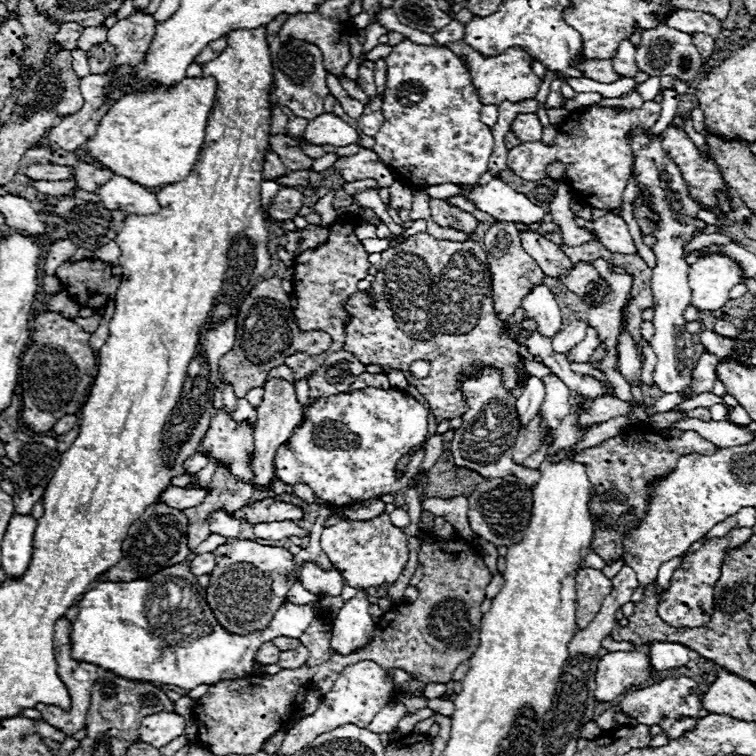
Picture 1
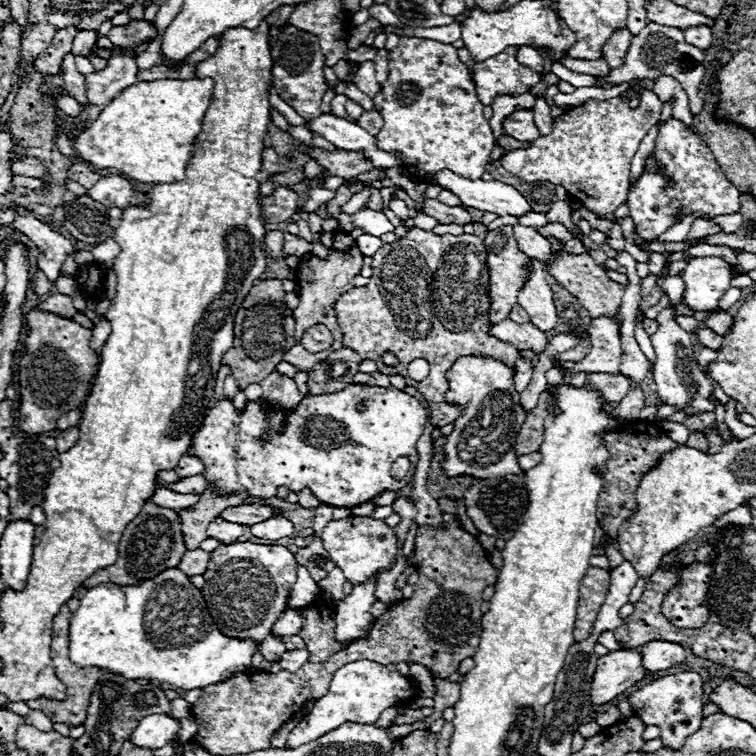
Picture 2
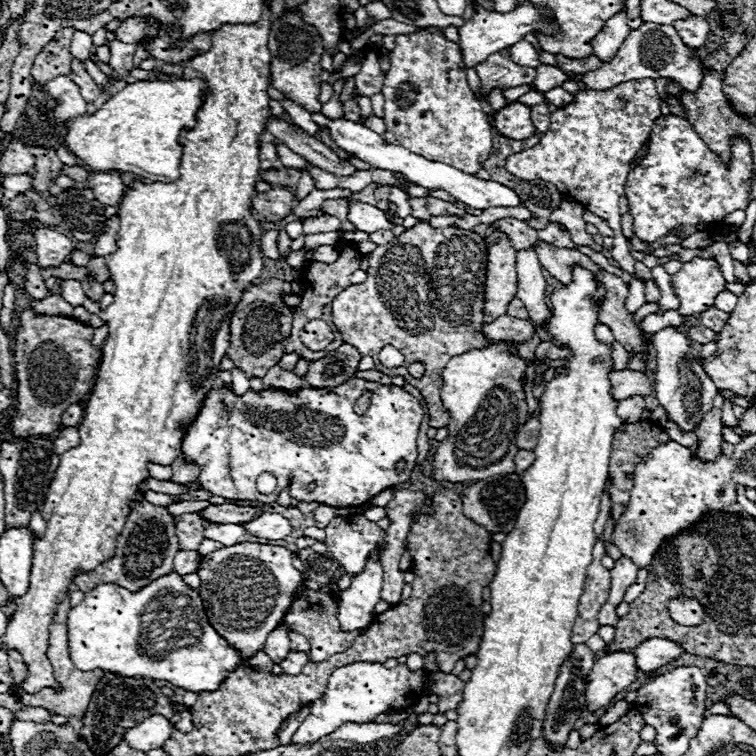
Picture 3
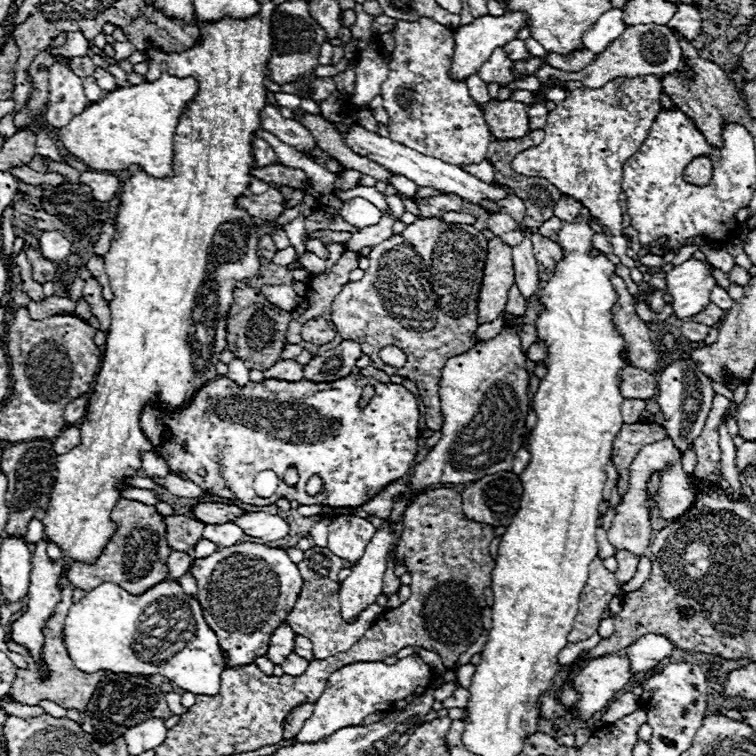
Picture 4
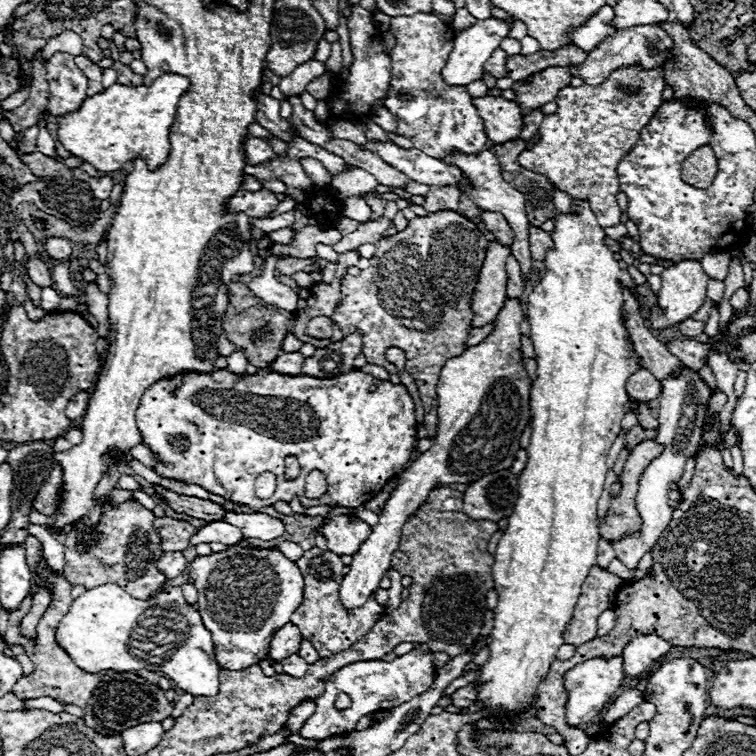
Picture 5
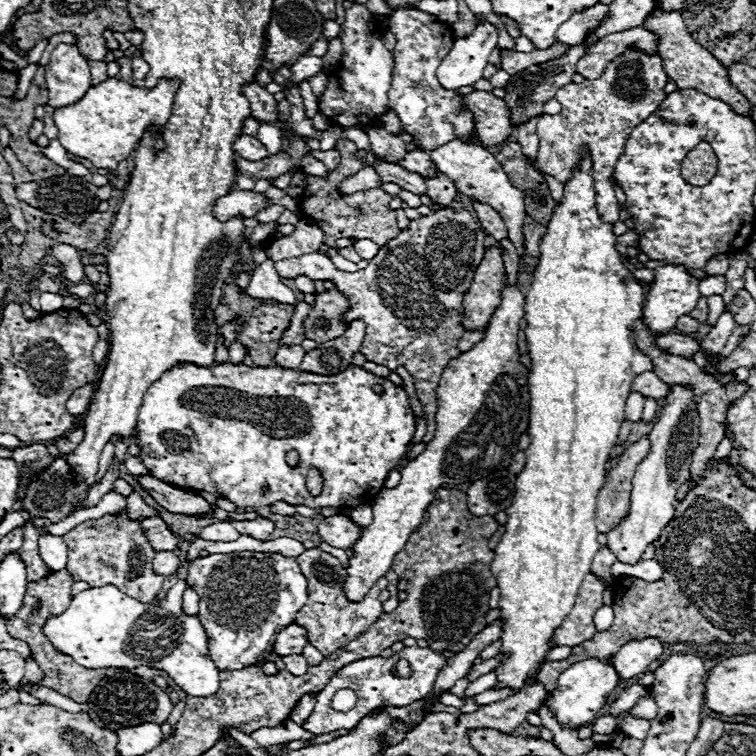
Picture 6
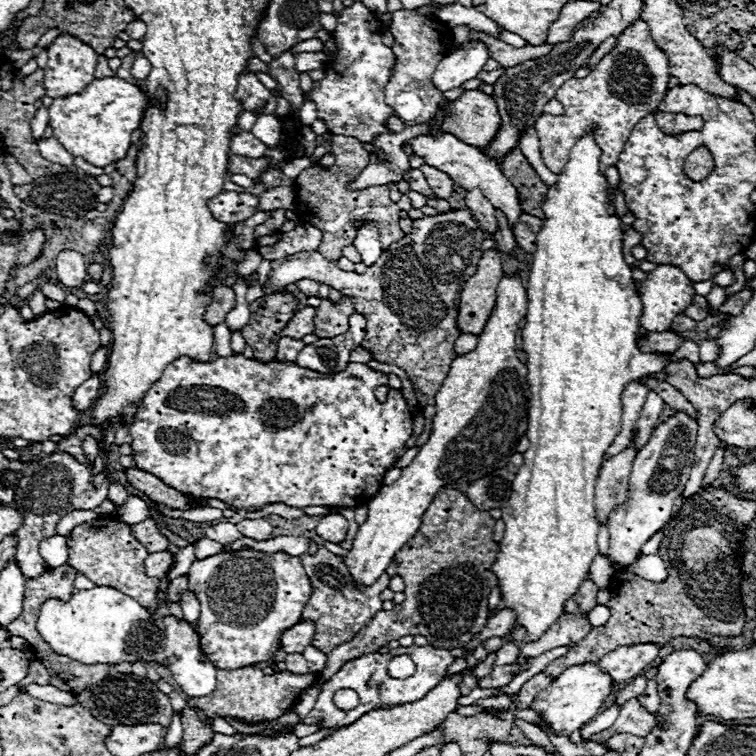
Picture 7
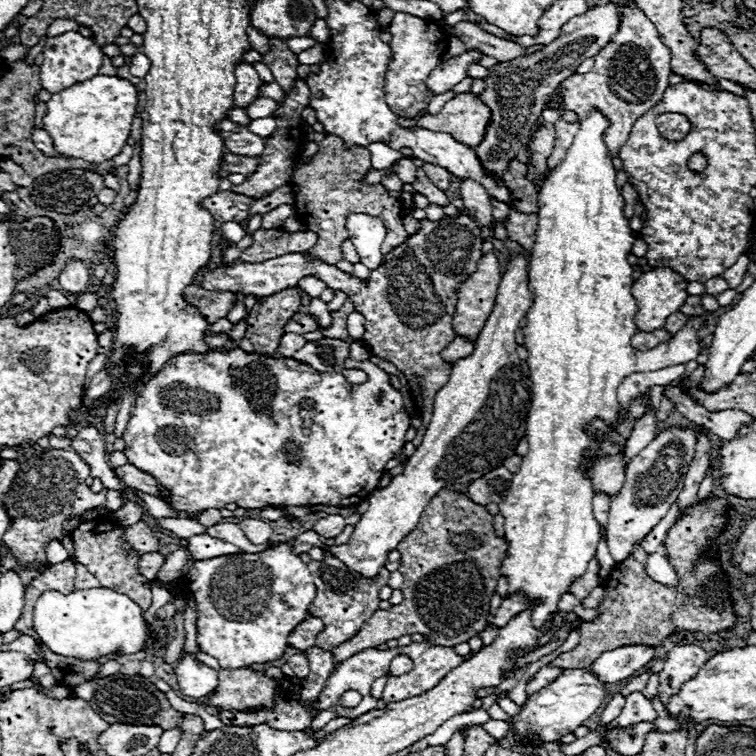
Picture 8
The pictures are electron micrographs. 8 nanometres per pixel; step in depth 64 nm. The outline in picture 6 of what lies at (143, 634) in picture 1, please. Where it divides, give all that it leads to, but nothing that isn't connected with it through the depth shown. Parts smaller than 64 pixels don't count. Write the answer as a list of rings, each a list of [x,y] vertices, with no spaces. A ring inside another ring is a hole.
[[[180,580],[156,602],[142,604],[116,586],[88,588],[72,598],[62,616],[50,618],[44,632],[56,650],[68,654],[84,668],[134,670],[148,666],[164,670],[188,696],[212,696],[220,686],[220,670],[210,660],[208,634],[198,616],[182,612],[184,590],[186,582]]]

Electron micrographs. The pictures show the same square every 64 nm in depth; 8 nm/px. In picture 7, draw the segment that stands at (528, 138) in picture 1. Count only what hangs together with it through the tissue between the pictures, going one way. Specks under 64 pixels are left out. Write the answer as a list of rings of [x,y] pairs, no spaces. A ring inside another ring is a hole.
[[[466,90],[458,100],[454,100],[452,104],[452,116],[444,116],[440,114],[440,118],[444,118],[444,130],[454,134],[458,140],[464,140],[472,146],[478,148],[486,148],[494,138],[496,132],[500,128],[500,116],[498,116],[498,108],[496,108],[496,100],[480,90]]]

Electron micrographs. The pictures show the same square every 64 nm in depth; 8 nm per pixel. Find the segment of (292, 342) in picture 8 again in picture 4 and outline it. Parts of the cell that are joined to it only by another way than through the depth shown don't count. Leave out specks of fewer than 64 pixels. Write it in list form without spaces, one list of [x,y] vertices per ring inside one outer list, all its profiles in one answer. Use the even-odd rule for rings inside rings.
[[[280,360],[276,362],[272,368],[268,368],[264,372],[266,378],[276,378],[276,380],[288,380],[288,382],[296,382],[302,380],[302,368],[294,362],[294,360]]]

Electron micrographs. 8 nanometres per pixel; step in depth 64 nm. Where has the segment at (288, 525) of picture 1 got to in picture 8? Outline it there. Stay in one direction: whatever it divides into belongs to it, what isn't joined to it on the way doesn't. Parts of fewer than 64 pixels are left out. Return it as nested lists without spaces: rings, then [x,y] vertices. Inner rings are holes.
[[[246,518],[246,520],[240,522],[240,528],[242,528],[242,532],[246,534],[246,538],[252,544],[264,544],[272,536],[270,524],[264,522],[264,520],[260,520],[260,518]]]

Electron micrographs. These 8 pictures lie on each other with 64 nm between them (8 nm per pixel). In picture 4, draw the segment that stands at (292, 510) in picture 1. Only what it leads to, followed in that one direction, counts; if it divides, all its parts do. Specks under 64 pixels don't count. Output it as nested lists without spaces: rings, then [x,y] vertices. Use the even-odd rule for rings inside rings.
[[[206,502],[206,504],[196,504],[192,506],[192,512],[198,520],[206,524],[222,524],[222,522],[234,522],[236,516],[246,514],[242,508],[232,506],[232,504],[216,504],[216,502]]]

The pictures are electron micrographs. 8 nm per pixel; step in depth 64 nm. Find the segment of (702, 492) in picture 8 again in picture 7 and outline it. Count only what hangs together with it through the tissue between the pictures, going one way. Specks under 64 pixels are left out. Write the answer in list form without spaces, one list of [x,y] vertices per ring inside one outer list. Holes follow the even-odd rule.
[[[723,441],[720,442],[702,481],[702,489],[712,485],[718,478],[719,473],[722,471],[722,464],[727,449],[727,444]]]

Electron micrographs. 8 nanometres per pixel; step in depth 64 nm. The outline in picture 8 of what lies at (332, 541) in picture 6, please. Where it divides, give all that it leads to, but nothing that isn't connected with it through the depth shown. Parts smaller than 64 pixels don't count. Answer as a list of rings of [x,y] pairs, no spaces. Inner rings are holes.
[[[330,514],[330,516],[316,522],[314,532],[324,536],[324,538],[336,538],[344,530],[344,526],[346,526],[346,522],[340,514]]]

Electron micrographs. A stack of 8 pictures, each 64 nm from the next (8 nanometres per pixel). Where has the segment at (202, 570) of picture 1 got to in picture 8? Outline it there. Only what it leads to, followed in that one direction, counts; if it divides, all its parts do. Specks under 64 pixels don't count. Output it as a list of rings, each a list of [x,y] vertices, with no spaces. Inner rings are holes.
[[[160,552],[142,554],[142,558],[140,558],[140,574],[146,576],[148,580],[156,580],[158,578],[158,570],[162,568],[164,562],[166,562],[166,556],[160,554]]]

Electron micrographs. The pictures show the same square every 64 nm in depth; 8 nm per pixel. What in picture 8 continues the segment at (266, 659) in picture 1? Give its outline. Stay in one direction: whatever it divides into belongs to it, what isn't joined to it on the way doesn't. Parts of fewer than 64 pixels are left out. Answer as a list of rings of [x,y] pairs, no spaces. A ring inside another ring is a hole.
[[[310,616],[308,620],[304,620],[304,624],[300,624],[300,628],[296,628],[296,632],[292,632],[292,636],[288,636],[288,646],[296,650],[310,648],[322,628],[324,628],[322,620]]]

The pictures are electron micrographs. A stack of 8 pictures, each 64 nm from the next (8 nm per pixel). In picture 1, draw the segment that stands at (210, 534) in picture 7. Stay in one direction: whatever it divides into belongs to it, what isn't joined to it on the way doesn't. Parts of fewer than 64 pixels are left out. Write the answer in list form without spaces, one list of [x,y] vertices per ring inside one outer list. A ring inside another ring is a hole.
[[[224,508],[212,512],[210,516],[210,528],[214,534],[222,534],[226,538],[236,538],[240,532],[240,520],[236,520],[230,512]]]

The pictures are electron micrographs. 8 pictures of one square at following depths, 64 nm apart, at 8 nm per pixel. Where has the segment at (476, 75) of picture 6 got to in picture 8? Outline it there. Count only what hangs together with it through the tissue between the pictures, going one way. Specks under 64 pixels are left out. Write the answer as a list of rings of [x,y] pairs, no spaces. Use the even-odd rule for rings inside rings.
[[[466,50],[460,56],[454,56],[450,60],[444,60],[438,64],[438,68],[434,68],[426,80],[426,86],[434,92],[434,94],[444,94],[448,90],[452,90],[458,82],[462,82],[468,76],[468,68],[470,64],[478,64],[482,60],[482,52],[480,50]]]

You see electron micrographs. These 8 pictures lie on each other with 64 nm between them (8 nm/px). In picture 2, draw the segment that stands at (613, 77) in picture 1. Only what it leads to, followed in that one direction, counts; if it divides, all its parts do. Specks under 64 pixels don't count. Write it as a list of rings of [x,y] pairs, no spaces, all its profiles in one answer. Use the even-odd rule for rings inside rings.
[[[566,58],[562,60],[564,66],[572,72],[578,72],[578,74],[590,74],[590,76],[608,76],[610,72],[610,66],[604,58],[600,60],[576,60],[576,58]]]

